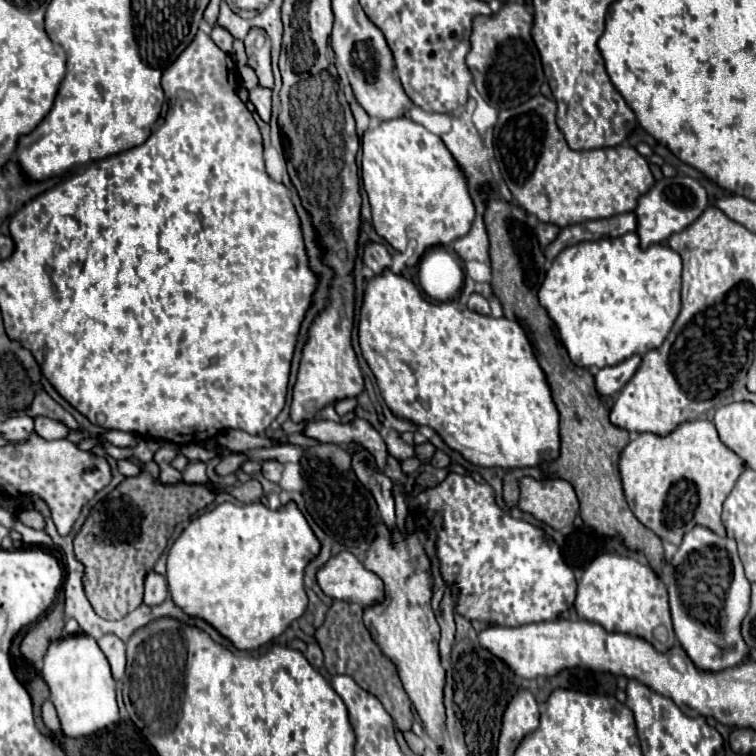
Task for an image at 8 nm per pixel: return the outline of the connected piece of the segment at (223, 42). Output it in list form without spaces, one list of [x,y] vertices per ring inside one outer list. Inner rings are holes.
[[[215,24],[213,26],[213,30],[211,30],[211,40],[221,48],[221,50],[225,50],[225,52],[231,52],[231,44],[233,44],[233,36],[231,36],[231,32],[227,30],[227,28],[223,28],[223,26],[219,26],[219,24]]]

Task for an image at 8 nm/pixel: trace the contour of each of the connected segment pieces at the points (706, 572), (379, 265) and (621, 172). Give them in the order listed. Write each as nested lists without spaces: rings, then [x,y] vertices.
[[[695,526],[671,560],[667,590],[677,640],[699,670],[719,672],[749,660],[751,648],[743,638],[743,620],[749,610],[751,584],[745,578],[735,540]]]
[[[369,242],[363,250],[363,262],[375,272],[381,274],[385,268],[391,266],[391,256],[387,252],[387,248],[383,244],[377,242]]]
[[[537,94],[515,108],[499,112],[499,120],[493,130],[495,160],[501,168],[505,184],[509,186],[519,206],[525,208],[529,214],[535,214],[541,222],[551,222],[559,228],[581,224],[585,220],[611,218],[615,214],[633,212],[635,200],[643,196],[643,192],[647,192],[655,182],[647,160],[631,146],[595,148],[595,150],[581,150],[581,152],[571,150],[555,124],[555,112],[557,112],[555,102],[545,98],[543,94]]]

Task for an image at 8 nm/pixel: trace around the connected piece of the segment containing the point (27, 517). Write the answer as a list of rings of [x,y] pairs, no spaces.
[[[23,510],[17,516],[29,528],[35,528],[35,530],[43,530],[45,528],[45,520],[41,518],[41,514],[37,510]]]

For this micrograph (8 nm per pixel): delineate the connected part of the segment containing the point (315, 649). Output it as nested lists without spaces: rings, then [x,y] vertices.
[[[309,644],[307,646],[307,652],[305,652],[305,656],[307,656],[307,660],[311,662],[311,666],[313,668],[321,668],[323,666],[323,652],[321,652],[321,648],[317,646],[317,644]]]

